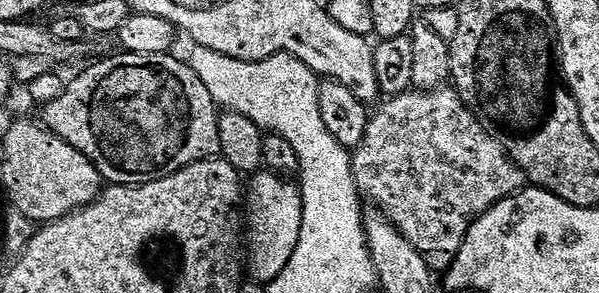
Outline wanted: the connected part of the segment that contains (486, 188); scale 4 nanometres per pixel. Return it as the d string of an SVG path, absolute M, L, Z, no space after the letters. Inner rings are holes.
M441 86L431 90L411 90L402 93L400 96L385 99L380 106L381 108L377 112L373 111L371 113L368 129L366 130L366 138L362 138L360 145L352 152L352 169L354 170L356 185L360 188L360 195L365 201L373 200L376 203L373 205L383 212L389 222L424 255L424 260L433 273L447 273L458 254L458 250L462 250L462 242L466 238L466 234L473 222L482 214L486 214L486 210L490 210L498 202L516 195L517 192L525 187L526 177L524 171L508 157L506 149L485 130L479 117L475 116L467 108L464 104L464 99L461 98L455 87Z

